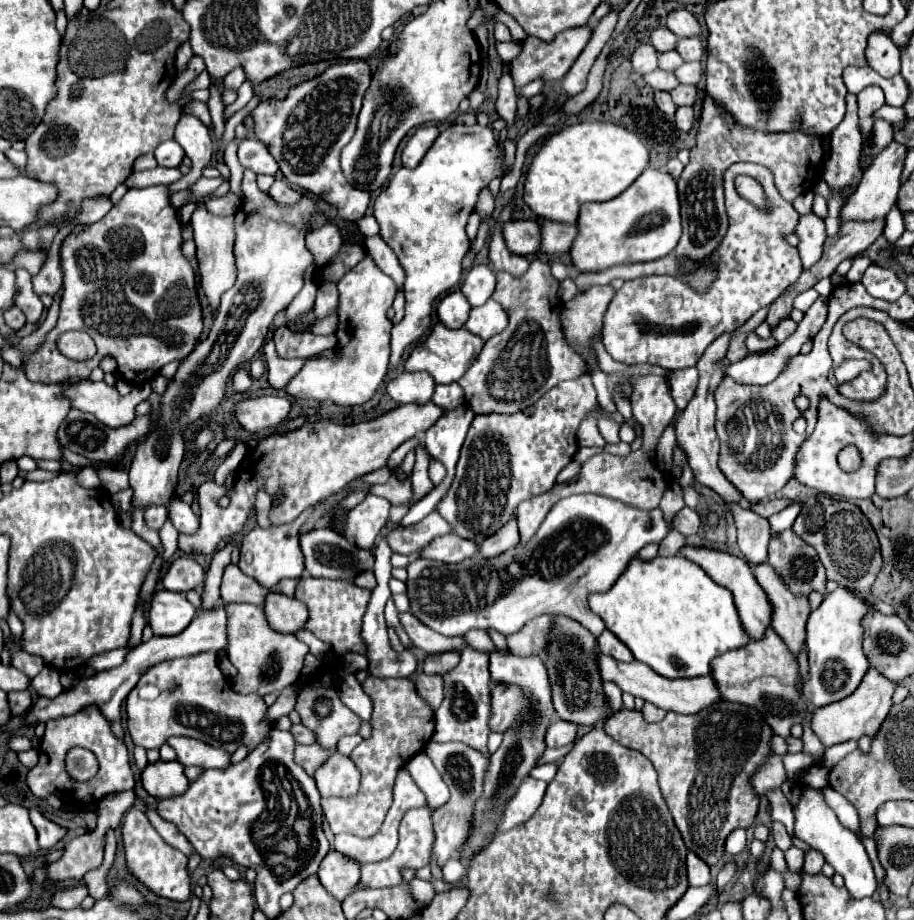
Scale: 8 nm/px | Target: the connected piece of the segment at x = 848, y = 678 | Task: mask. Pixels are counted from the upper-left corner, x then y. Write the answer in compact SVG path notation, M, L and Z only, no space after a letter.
M838 586L832 594L824 596L824 602L810 614L806 624L806 646L810 660L810 674L802 686L804 698L812 706L826 706L850 696L868 670L868 660L862 652L862 626L860 620L872 608L866 606L860 596L852 594L844 586Z

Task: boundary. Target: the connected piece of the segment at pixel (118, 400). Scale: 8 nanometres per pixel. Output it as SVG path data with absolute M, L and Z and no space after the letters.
M84 380L68 390L68 398L72 400L72 408L94 414L106 426L120 428L136 420L136 406L148 400L150 392L150 382L142 382L134 386L128 396L120 396L118 390L106 382Z

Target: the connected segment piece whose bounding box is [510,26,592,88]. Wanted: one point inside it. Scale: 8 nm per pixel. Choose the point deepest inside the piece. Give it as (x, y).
(550, 60)

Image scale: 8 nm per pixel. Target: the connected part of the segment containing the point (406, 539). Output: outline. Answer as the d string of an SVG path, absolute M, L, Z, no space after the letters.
M432 512L424 520L420 520L418 524L396 526L396 528L388 530L386 538L388 538L388 544L392 546L394 552L406 554L406 556L410 556L410 554L414 556L432 538L444 536L448 532L452 532L450 524L444 518L440 518L438 512Z

